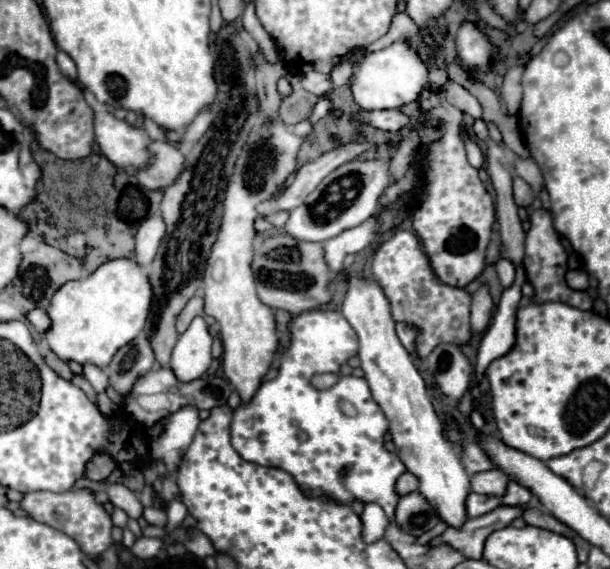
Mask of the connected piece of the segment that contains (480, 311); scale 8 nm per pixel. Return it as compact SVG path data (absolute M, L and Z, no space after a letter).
M486 285L478 287L478 291L472 295L472 329L476 335L480 335L492 317L492 297L490 289Z

